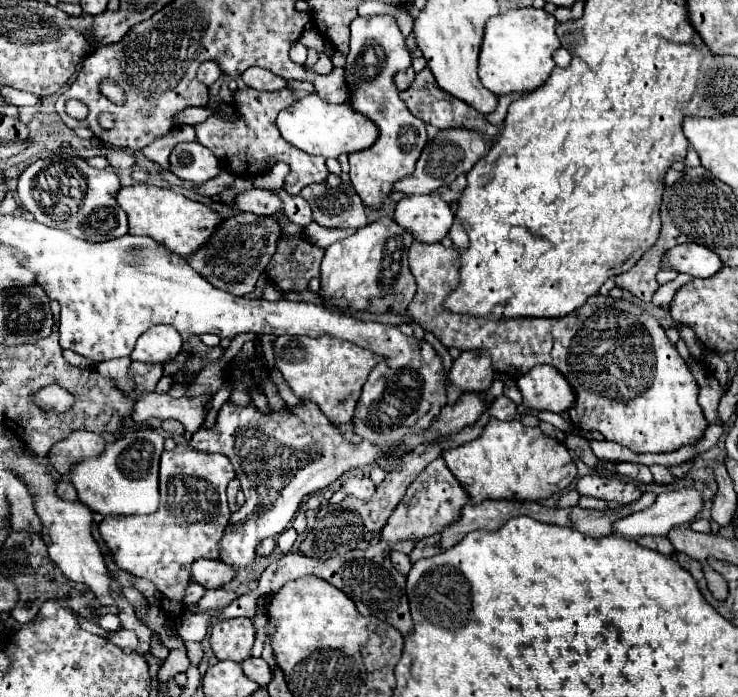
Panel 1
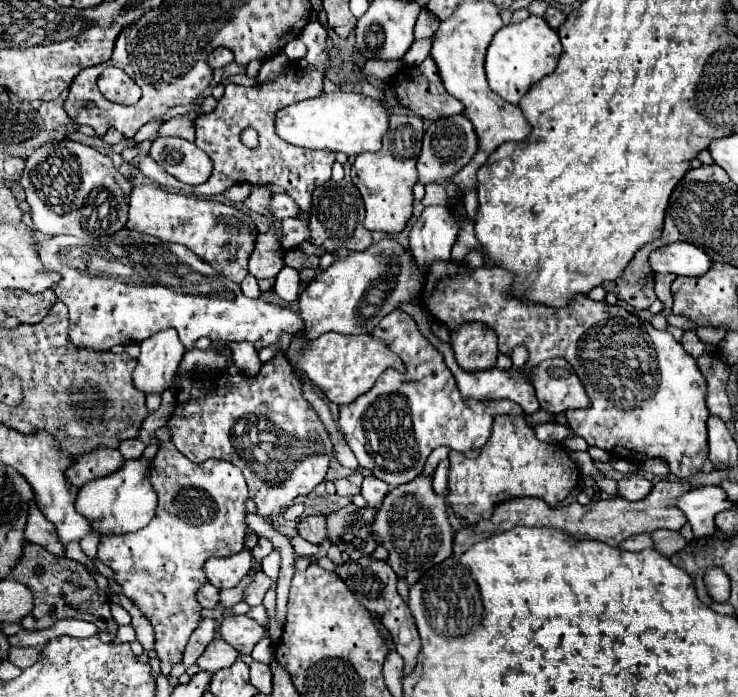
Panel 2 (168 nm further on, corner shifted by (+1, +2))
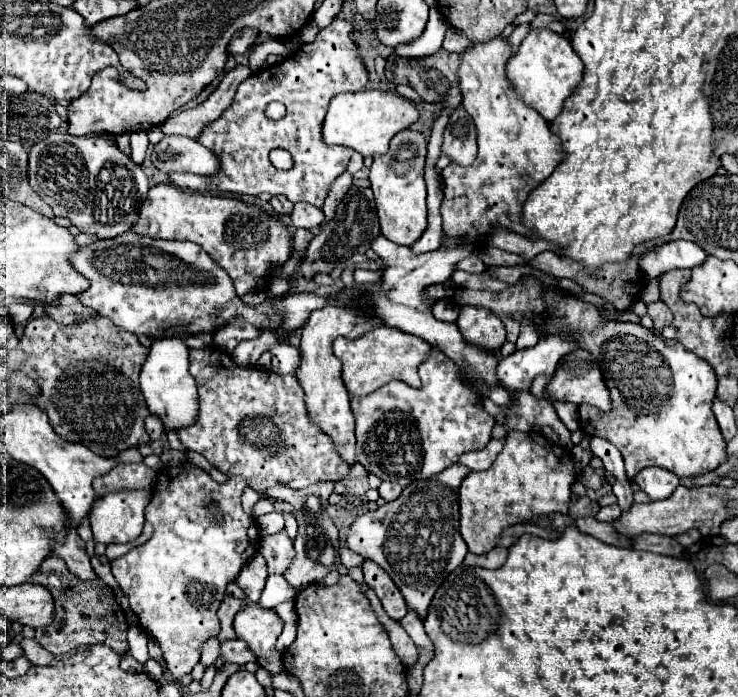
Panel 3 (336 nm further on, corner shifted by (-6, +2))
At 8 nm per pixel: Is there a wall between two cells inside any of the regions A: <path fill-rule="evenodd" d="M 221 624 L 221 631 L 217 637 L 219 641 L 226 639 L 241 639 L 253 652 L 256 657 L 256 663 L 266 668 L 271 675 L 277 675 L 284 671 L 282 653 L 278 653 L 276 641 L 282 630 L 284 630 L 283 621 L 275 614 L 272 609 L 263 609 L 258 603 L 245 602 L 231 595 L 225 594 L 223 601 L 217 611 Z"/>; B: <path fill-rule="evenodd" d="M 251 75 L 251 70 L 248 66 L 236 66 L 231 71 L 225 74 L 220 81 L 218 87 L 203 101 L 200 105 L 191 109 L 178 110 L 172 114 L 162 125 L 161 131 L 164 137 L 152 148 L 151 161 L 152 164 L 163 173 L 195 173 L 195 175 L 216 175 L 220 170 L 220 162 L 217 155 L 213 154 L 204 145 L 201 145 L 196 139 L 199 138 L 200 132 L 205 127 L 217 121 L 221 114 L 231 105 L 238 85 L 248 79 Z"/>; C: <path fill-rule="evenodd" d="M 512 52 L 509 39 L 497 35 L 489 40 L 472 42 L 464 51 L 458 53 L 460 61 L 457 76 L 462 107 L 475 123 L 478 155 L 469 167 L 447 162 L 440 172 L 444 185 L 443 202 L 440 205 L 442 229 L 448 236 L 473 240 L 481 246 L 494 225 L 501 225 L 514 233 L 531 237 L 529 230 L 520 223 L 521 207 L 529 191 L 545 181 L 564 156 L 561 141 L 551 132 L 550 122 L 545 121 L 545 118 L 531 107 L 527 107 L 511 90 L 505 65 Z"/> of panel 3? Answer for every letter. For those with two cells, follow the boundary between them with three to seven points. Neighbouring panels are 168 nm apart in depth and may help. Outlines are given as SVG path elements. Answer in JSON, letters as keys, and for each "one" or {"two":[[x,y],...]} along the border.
{"A":{"two":[[245,602],[233,618],[232,627],[236,637]]},"B":{"two":[[165,136],[168,134],[181,134],[195,139]]},"C":"one"}

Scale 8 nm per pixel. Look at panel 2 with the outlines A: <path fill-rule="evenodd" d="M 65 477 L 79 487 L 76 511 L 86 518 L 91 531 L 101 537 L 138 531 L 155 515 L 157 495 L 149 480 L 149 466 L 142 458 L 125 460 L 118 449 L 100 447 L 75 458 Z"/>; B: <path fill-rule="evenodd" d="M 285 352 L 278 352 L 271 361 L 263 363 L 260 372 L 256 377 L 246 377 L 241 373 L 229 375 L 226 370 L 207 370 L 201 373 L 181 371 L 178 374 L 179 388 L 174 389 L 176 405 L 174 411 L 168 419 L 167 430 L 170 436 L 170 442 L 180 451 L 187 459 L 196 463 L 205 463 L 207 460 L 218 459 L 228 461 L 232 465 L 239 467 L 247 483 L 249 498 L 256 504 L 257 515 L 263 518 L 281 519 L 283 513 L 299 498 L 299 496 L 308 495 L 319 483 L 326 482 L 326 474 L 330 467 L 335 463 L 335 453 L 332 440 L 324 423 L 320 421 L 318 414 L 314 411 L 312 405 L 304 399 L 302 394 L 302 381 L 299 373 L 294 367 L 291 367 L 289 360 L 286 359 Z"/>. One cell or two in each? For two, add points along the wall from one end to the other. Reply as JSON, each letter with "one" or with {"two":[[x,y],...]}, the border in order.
{"A":{"two":[[125,460],[112,474],[89,480],[79,488]]},"B":"one"}

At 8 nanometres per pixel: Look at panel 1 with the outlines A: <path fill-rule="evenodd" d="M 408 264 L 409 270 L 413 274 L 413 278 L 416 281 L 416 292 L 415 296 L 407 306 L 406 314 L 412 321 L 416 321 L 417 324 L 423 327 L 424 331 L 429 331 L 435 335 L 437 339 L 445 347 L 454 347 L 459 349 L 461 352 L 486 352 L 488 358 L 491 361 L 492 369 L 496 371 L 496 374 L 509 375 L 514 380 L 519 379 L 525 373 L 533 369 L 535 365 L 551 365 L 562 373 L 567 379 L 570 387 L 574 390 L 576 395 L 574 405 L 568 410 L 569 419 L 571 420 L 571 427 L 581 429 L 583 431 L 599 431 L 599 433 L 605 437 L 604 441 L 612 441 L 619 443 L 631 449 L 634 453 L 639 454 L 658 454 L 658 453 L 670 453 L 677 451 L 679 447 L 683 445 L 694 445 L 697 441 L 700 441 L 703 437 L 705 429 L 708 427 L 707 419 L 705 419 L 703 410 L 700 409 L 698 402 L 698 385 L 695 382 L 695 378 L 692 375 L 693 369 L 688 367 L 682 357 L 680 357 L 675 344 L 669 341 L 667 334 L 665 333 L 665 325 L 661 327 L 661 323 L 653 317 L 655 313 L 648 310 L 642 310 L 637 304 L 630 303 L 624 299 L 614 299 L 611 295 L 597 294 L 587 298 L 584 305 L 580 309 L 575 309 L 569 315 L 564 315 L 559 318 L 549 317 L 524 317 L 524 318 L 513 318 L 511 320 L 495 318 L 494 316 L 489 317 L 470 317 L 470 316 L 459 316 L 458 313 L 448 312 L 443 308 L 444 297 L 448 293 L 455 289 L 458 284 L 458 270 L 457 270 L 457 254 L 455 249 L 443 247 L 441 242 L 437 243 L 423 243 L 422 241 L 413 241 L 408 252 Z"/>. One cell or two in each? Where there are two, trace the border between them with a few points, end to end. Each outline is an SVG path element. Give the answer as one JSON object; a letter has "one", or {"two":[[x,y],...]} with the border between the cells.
{"A":"one"}

